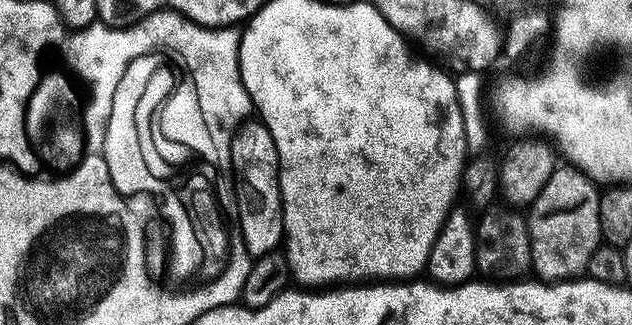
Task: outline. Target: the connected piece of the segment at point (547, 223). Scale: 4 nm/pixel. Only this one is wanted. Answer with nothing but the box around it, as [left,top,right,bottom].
[527,166,602,282]

